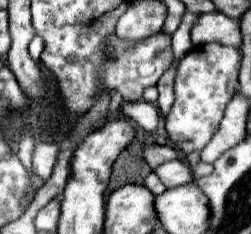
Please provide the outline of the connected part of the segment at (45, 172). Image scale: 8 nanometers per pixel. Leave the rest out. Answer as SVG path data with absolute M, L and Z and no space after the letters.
M40 142L40 144L36 144L34 158L32 158L32 172L42 182L46 182L52 176L52 170L54 170L54 164L58 160L58 154L60 154L60 144L58 142L52 142L52 144Z

